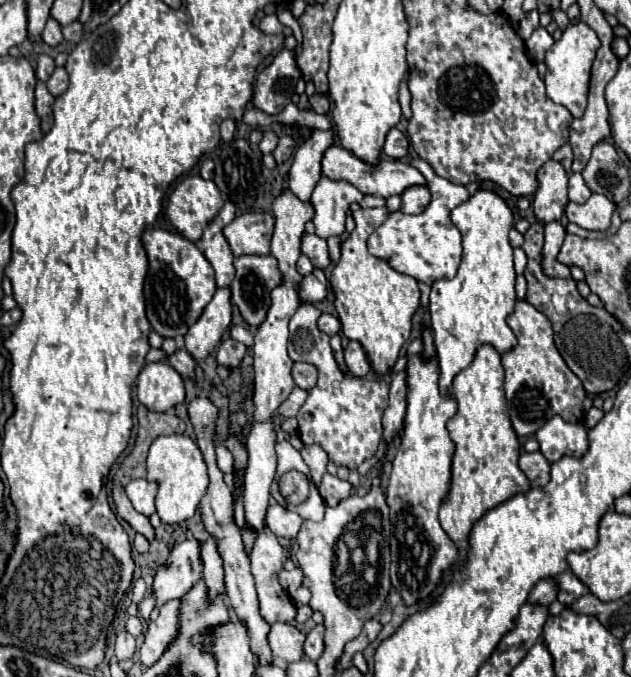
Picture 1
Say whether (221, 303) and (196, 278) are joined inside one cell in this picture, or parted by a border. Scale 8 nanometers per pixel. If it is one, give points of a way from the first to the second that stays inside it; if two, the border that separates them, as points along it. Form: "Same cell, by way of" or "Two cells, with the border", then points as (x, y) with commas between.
Two cells, with the border (185, 337), (188, 335), (189, 329), (201, 317), (205, 307), (211, 302), (218, 286)

